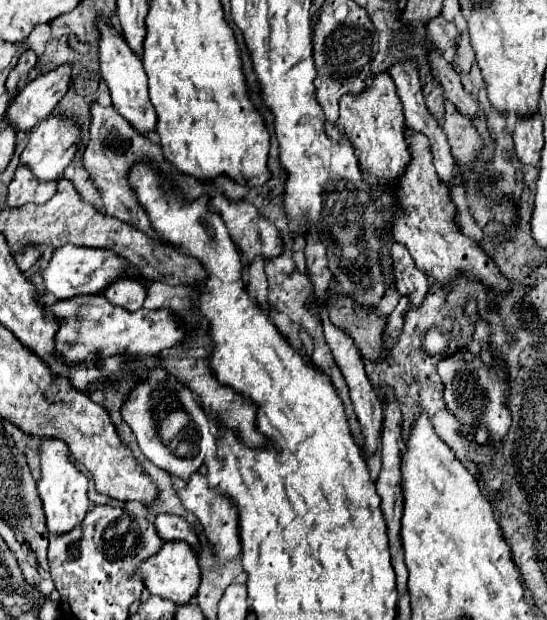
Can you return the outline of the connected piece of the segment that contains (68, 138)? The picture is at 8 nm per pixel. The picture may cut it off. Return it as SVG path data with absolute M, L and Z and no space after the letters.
M48 116L44 122L36 124L30 130L30 140L20 156L20 164L28 166L36 178L40 180L54 180L62 176L64 168L74 160L74 154L80 144L80 122L68 116Z

